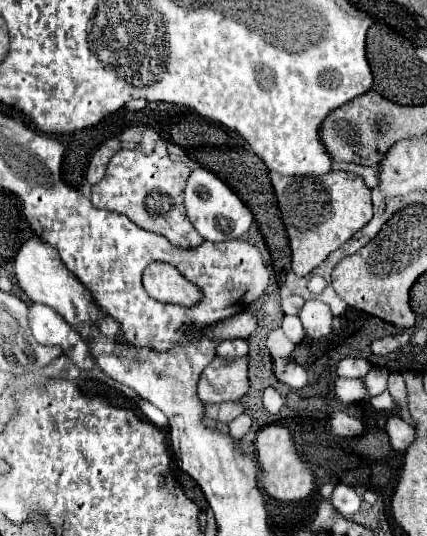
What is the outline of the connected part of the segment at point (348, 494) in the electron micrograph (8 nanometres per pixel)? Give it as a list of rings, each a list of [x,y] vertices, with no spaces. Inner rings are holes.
[[[337,484],[333,494],[331,494],[331,502],[333,506],[345,516],[345,518],[351,518],[359,512],[361,508],[361,496],[355,492],[355,488],[351,486],[345,486],[345,484]]]

